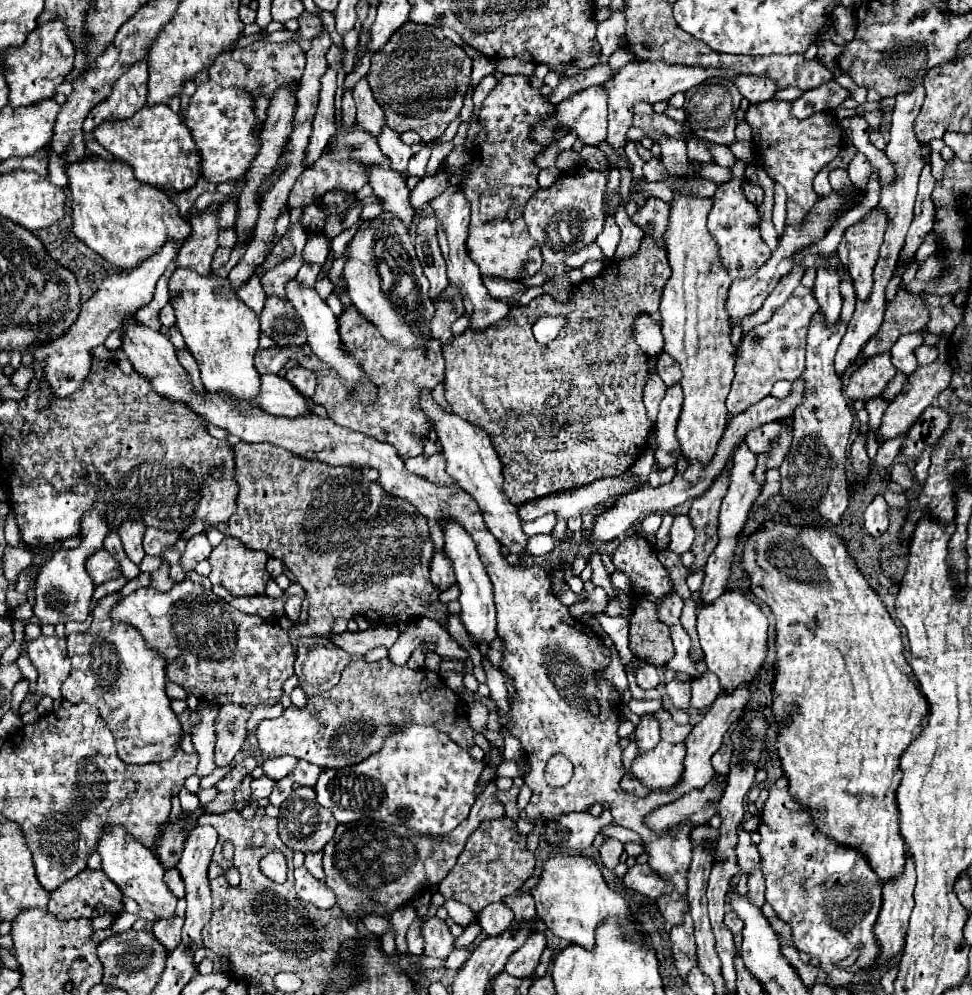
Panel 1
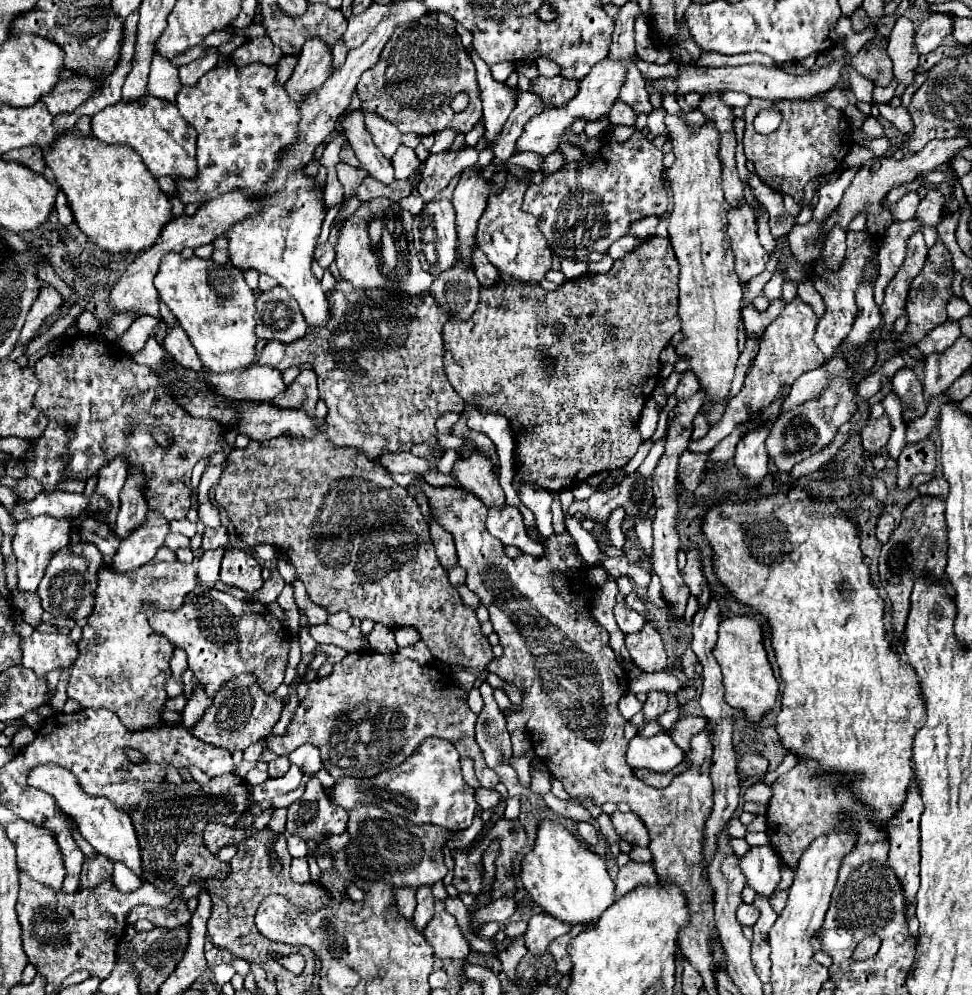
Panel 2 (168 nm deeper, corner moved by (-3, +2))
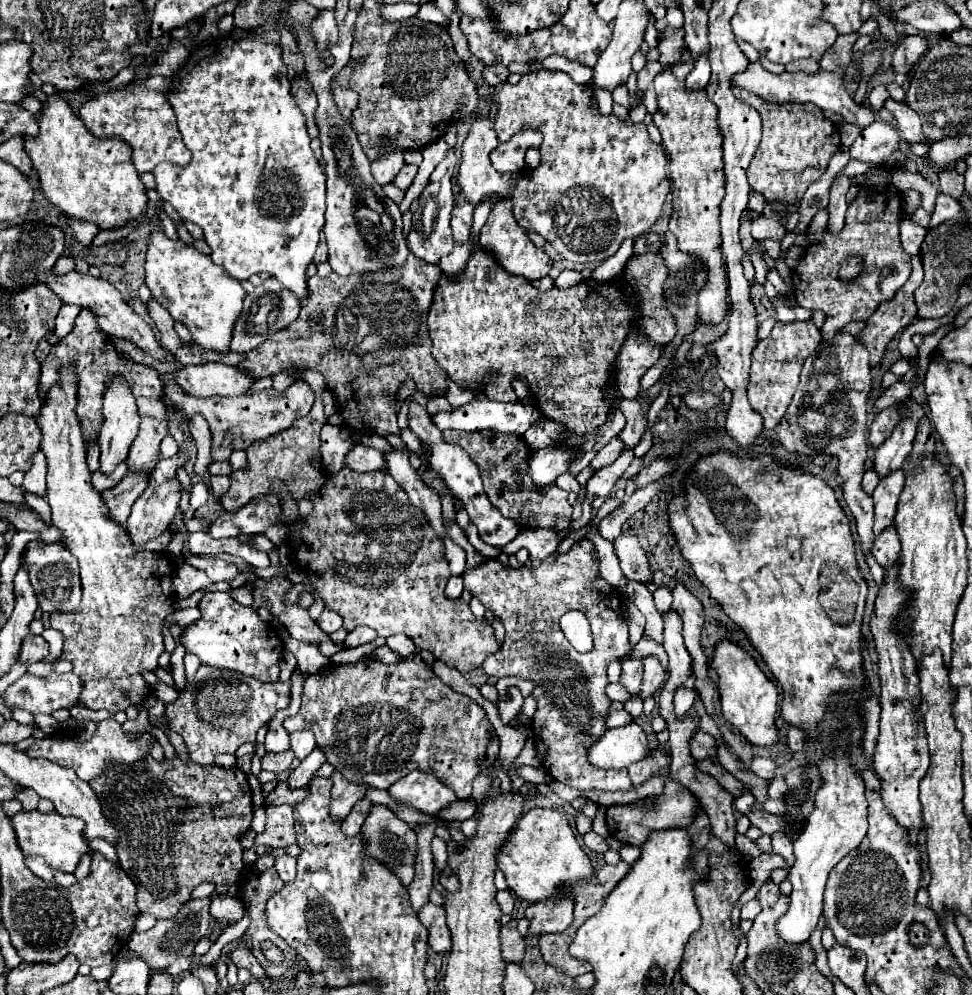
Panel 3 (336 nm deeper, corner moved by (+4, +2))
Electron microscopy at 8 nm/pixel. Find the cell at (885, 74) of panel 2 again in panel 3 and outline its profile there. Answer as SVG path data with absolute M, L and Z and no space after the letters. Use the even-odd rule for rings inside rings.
M872 89L872 93L868 95L868 101L870 101L870 105L872 105L874 111L880 111L880 109L884 107L884 101L886 101L888 97L890 97L890 95L888 95L886 89Z

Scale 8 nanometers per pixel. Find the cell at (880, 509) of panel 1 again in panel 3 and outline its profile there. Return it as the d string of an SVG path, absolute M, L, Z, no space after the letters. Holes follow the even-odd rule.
M888 527L882 535L876 537L876 545L872 549L872 555L884 571L896 565L898 555L900 555L900 539L898 539L894 527Z

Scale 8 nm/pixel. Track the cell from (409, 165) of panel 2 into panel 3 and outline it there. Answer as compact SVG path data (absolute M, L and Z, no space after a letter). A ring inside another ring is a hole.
M404 165L404 167L400 169L400 173L396 175L396 179L394 179L394 185L400 187L402 191L406 191L406 189L412 185L412 181L414 181L416 171L418 171L418 165Z

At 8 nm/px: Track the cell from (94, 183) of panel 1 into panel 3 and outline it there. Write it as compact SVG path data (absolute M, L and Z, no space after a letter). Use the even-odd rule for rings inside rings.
M50 95L46 101L42 101L42 113L38 115L38 125L40 133L36 137L24 137L24 151L30 155L32 167L38 173L44 197L54 207L58 207L62 213L66 213L72 219L96 223L100 229L122 227L128 221L142 217L146 213L146 201L148 201L146 189L130 159L130 147L124 141L120 141L118 137L98 139L96 135L92 135L86 129L86 125L80 121L80 117L70 109L68 101L58 95Z

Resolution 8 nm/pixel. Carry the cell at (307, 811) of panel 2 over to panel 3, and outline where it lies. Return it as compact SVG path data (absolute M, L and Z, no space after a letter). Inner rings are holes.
M342 777L342 781L336 781L332 787L332 815L344 821L344 817L350 813L354 803L358 799L366 797L368 783L352 783Z

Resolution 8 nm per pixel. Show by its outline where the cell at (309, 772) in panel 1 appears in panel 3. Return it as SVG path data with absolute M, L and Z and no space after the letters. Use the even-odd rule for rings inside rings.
M296 731L296 733L290 733L290 745L292 745L292 751L296 753L296 757L302 761L308 753L314 751L316 739L310 731Z

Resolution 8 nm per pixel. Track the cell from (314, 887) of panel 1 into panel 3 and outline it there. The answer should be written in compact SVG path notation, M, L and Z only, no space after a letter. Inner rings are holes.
M290 855L276 857L274 869L278 871L278 877L280 877L284 883L290 883L290 881L296 877L296 857L290 857Z

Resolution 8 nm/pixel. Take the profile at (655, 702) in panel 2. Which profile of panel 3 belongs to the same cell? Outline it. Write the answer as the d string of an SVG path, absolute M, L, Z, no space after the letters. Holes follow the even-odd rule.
M644 657L642 663L644 663L644 681L642 681L640 697L644 699L650 695L656 695L656 691L660 689L660 685L666 679L666 673L664 673L662 663L656 657Z

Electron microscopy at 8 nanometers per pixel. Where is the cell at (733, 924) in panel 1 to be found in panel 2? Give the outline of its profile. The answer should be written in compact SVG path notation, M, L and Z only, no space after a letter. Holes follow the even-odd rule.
M741 903L739 905L739 909L737 909L737 921L741 923L741 925L755 925L755 921L759 919L759 911L755 909L755 907L751 907L751 905L747 905L747 903Z

